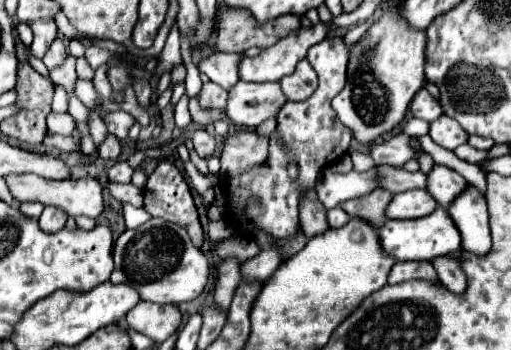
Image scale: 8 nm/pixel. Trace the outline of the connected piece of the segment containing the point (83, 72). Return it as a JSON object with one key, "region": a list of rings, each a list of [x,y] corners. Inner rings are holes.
{"region":[[[84,57],[76,60],[76,73],[81,79],[92,80],[94,77],[94,70],[89,66]]]}

